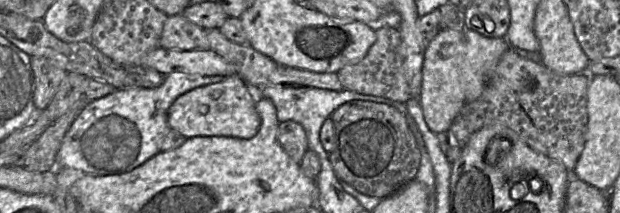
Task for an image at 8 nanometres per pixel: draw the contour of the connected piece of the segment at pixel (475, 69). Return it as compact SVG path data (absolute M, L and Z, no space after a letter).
M446 29L425 47L419 102L425 121L435 134L449 131L452 122L468 103L478 99L492 76L501 56L511 48L505 38L487 38L470 29Z

